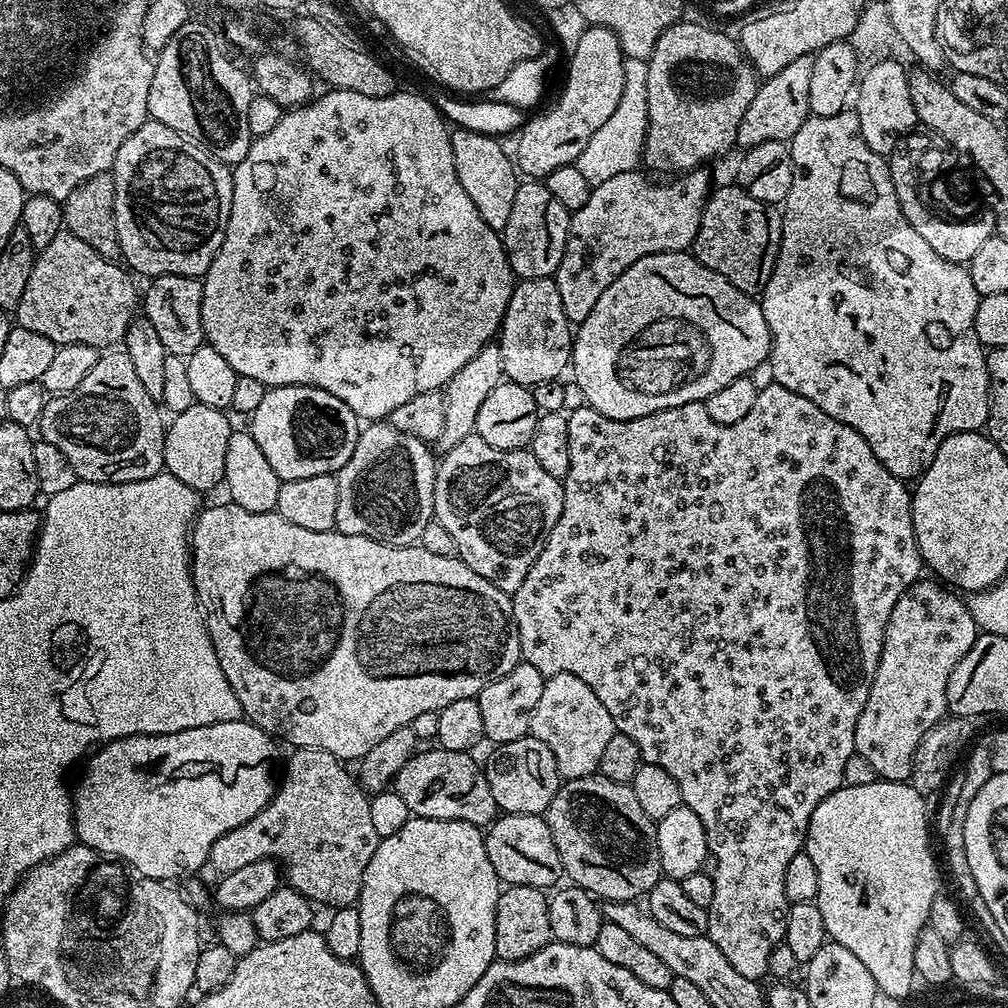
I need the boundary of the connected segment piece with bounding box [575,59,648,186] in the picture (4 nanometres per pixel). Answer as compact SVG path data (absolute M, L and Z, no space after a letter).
M647 60L624 61L624 81L622 82L622 96L618 98L618 107L614 114L594 130L590 142L586 142L582 154L578 154L575 166L586 178L586 182L598 185L615 178L617 174L633 171L641 163L644 150L644 138L648 129L648 107L646 106L646 74Z

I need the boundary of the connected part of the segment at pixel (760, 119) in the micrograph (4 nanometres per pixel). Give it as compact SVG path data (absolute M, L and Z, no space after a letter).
M803 56L778 70L778 74L767 77L757 87L754 102L750 102L738 126L736 144L742 146L741 149L747 150L775 140L788 142L794 134L798 134L798 130L802 130L802 122L806 122L810 115L810 77L813 71L812 56Z

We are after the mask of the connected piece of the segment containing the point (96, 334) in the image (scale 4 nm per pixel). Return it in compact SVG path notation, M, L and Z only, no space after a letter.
M62 230L54 242L50 242L50 246L39 249L30 270L30 282L26 282L26 290L14 310L15 323L26 330L34 330L34 334L50 338L58 346L85 344L104 350L119 345L138 312L138 288L136 292L131 278L133 279L117 261L102 258L102 254L97 254L91 246L86 246L82 238L74 238L74 234Z

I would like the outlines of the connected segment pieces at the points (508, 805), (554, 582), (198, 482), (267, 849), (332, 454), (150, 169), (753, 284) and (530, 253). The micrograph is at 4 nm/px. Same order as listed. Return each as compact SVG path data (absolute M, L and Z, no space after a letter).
M529 734L514 742L495 745L491 751L488 761L485 759L482 767L486 782L490 782L497 809L504 814L539 816L547 813L550 802L554 794L558 794L562 783L554 754L550 754L550 746L546 746L546 742L538 742L538 738Z
M775 382L763 385L758 398L754 398L754 407L750 409L750 414L746 414L746 418L733 424L714 422L714 418L710 418L710 414L706 414L706 406L703 402L658 410L654 414L646 414L642 418L633 420L606 418L587 406L567 413L567 417L570 432L570 470L562 481L564 485L562 514L558 518L558 522L554 522L554 530L550 530L538 558L534 558L534 566L530 566L530 571L526 573L522 586L518 586L518 590L511 593L512 617L518 630L520 655L523 663L534 666L534 670L538 670L545 678L557 676L563 672L574 674L574 678L582 678L582 682L586 682L586 686L590 686L590 690L594 690L594 694L598 694L602 706L606 706L606 710L610 710L610 718L614 718L616 731L626 734L634 741L634 746L638 746L641 761L654 766L662 766L662 770L666 770L673 776L674 782L678 782L678 790L682 790L682 805L694 810L694 814L698 814L698 819L702 822L702 830L706 830L708 851L714 864L716 860L716 868L711 869L714 882L714 902L710 902L707 909L708 930L706 934L710 938L710 942L714 942L714 946L718 946L718 950L722 950L726 962L730 962L730 966L734 966L734 970L738 970L738 974L757 982L763 981L762 978L769 975L770 954L779 944L784 943L786 934L789 906L784 893L786 862L790 862L790 858L794 858L794 854L805 851L810 814L814 814L814 810L818 810L818 802L822 802L822 798L834 794L834 790L845 785L846 762L856 751L854 730L858 726L858 718L866 706L866 698L870 698L870 686L874 682L874 674L878 670L890 614L894 610L898 598L902 598L906 589L915 584L922 576L918 538L914 538L912 492L905 481L890 474L890 470L886 470L886 466L882 466L882 462L878 462L878 458L874 458L874 450L870 450L870 442L866 442L866 438L862 438L862 434L858 434L858 430L830 418L830 414L826 414L821 408L814 406L814 402L810 402L810 398L802 398L798 394L794 394L794 390L786 390L786 386Z
M197 403L192 404L190 410L175 413L164 430L164 471L201 494L219 489L226 470L226 445L234 430L228 416L223 408Z
M298 748L291 753L284 768L284 780L279 781L272 800L250 822L242 822L234 830L222 834L214 846L210 846L208 864L216 874L233 872L250 862L278 858L287 887L320 904L332 904L333 909L347 908L360 899L360 879L374 858L382 837L374 826L372 802L369 793L361 788L357 777L347 772L345 765L330 750Z
M282 386L269 388L266 398L254 410L250 417L250 431L254 442L266 454L274 474L278 474L281 482L298 478L314 478L330 476L340 471L342 466L354 454L354 446L360 437L362 421L359 416L342 402L342 398L334 398L334 394L326 394L326 390L318 390L314 386Z
M149 118L118 146L110 171L114 178L114 222L118 226L123 263L133 273L141 272L144 278L162 274L203 277L226 234L232 205L233 169L182 134L170 130L170 126Z
M729 182L709 195L704 203L704 213L698 226L698 234L694 238L690 252L702 266L714 270L714 274L722 274L726 282L738 286L746 295L753 298L763 293L766 282L770 282L770 274L776 265L780 249L781 213L773 205L758 202L758 198L750 198L740 185Z
M528 178L517 183L510 222L506 222L502 233L513 277L520 280L555 277L566 250L569 219L566 206L562 206L562 202L558 202L558 198L554 198L554 194L546 190L543 182Z

